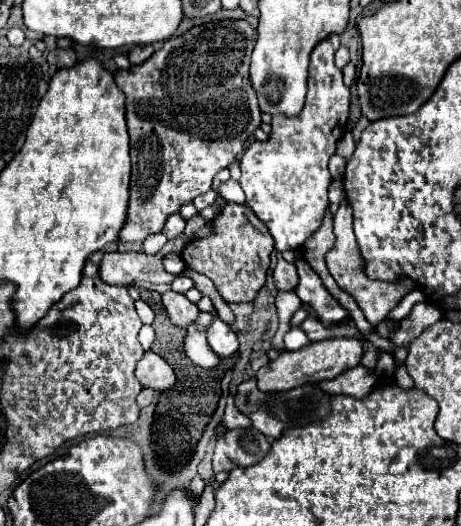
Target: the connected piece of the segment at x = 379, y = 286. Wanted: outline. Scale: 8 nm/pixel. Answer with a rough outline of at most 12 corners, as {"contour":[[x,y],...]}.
{"contour":[[349,201],[333,217],[327,267],[371,325],[413,289],[409,279],[373,281],[353,235]]}

